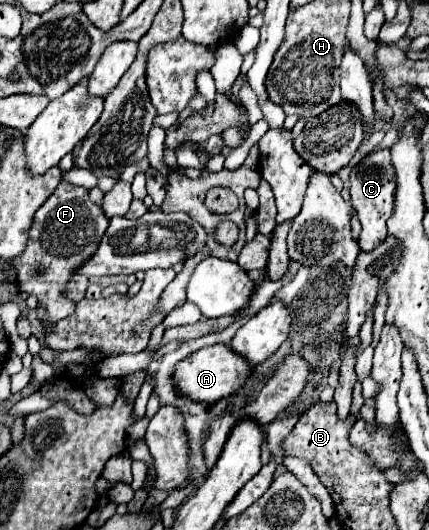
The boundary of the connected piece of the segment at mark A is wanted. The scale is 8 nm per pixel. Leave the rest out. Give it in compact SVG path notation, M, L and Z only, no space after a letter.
M211 345L211 347L203 347L199 351L191 353L187 359L179 361L173 367L171 379L183 397L187 397L195 403L211 405L211 403L235 393L245 383L249 373L251 373L251 369L247 367L245 359L237 357L227 345Z

